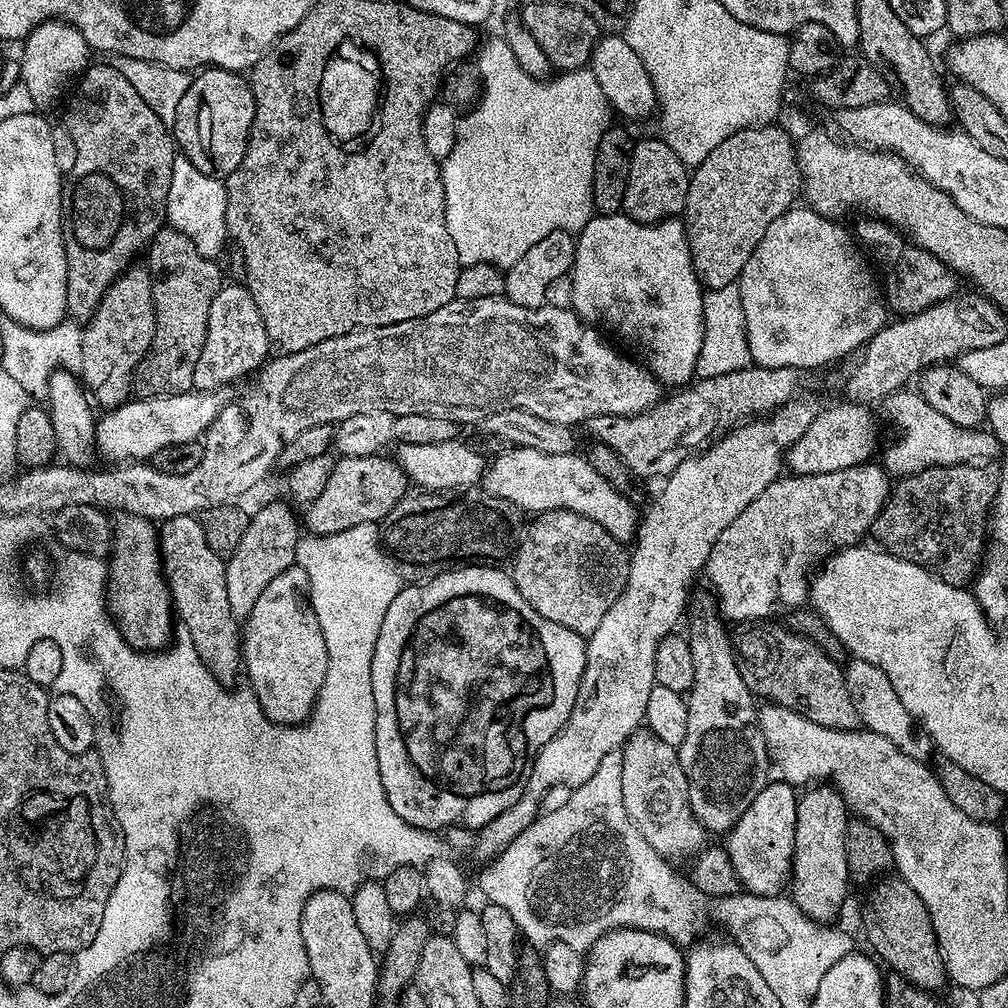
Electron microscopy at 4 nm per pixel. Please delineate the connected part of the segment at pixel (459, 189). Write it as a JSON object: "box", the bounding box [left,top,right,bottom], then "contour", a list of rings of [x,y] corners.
{"box":[440,35,614,270],"contour":[[[499,35],[492,36],[480,48],[480,57],[474,60],[480,70],[480,83],[482,95],[478,103],[471,110],[465,111],[456,122],[456,141],[454,150],[440,164],[440,177],[444,183],[444,213],[446,214],[446,226],[450,230],[450,238],[454,242],[454,250],[458,250],[458,258],[461,265],[465,264],[492,264],[495,268],[507,270],[534,246],[534,242],[542,242],[546,234],[555,232],[580,233],[594,215],[592,207],[592,183],[594,182],[594,154],[598,150],[598,142],[602,134],[613,123],[614,109],[608,103],[606,94],[602,92],[602,86],[598,84],[591,69],[588,66],[576,68],[573,72],[561,71],[557,80],[536,79],[526,72],[514,58],[514,53],[506,40]]]}

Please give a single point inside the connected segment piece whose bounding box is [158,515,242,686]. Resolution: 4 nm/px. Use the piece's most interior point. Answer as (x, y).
(196, 578)

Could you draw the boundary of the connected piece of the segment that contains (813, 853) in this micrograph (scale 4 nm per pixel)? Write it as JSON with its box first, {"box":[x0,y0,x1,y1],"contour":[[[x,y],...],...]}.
{"box":[790,782,850,925],"contour":[[[821,782],[799,793],[790,899],[798,906],[798,910],[802,910],[802,914],[817,924],[831,925],[835,921],[832,919],[843,910],[844,899],[848,896],[850,873],[846,862],[846,834],[849,819],[848,803],[831,783]]]}

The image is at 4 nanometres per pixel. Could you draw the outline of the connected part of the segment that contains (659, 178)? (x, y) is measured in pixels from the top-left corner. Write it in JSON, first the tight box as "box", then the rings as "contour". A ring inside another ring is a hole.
{"box":[623,138,690,224],"contour":[[[662,138],[655,139],[637,139],[633,143],[630,178],[626,178],[623,215],[643,224],[658,224],[661,220],[670,220],[683,213],[690,175],[689,165],[681,162],[668,143]]]}

